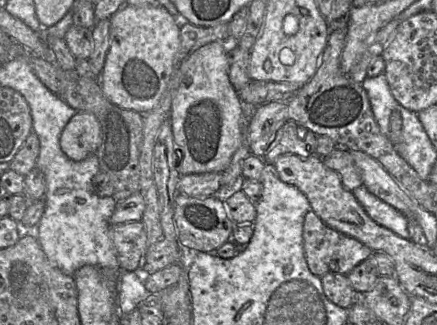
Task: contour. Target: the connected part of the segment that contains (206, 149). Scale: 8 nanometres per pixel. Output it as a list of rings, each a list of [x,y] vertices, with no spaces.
[[[221,41],[206,44],[180,66],[181,80],[172,99],[169,121],[174,139],[175,168],[181,176],[224,172],[243,141],[244,103],[229,79],[228,44]]]

